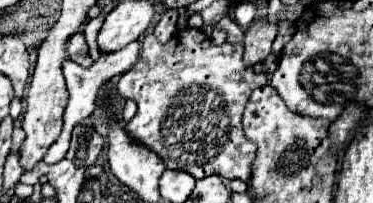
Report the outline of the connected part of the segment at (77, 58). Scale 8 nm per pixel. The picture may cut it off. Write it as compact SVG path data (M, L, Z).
M78 32L78 34L74 34L70 38L70 42L68 42L68 54L80 66L90 66L92 64L92 58L88 54L88 44L84 40L84 32Z

